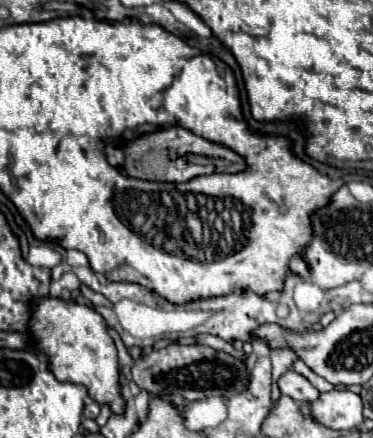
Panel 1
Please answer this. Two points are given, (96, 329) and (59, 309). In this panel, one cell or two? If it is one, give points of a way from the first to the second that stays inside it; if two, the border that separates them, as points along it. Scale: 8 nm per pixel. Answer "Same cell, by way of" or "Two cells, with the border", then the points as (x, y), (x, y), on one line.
Same cell, by way of (86, 322)

